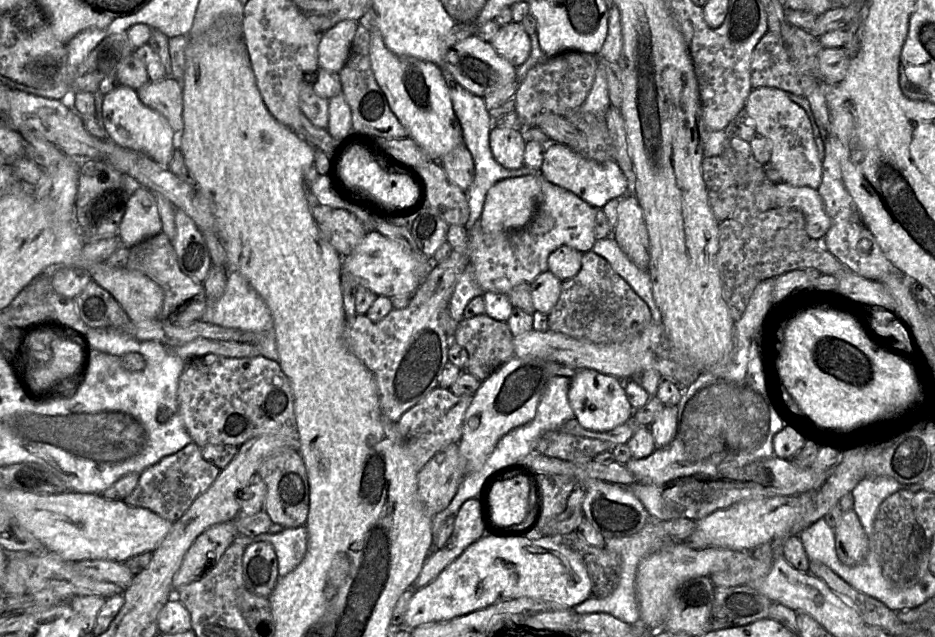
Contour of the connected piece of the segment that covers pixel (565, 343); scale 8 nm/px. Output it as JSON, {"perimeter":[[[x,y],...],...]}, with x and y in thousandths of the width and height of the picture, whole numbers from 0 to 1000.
{"perimeter":[[[633,392],[622,399],[622,418],[611,438],[601,441],[599,466],[586,498],[587,518],[565,520],[550,527],[550,556],[553,560],[576,560],[596,567],[616,579],[629,578],[658,590],[666,598],[678,597],[701,623],[707,593],[721,598],[729,611],[742,601],[749,587],[729,575],[718,559],[716,534],[708,507],[702,507],[691,476],[677,457],[645,403]]]}

